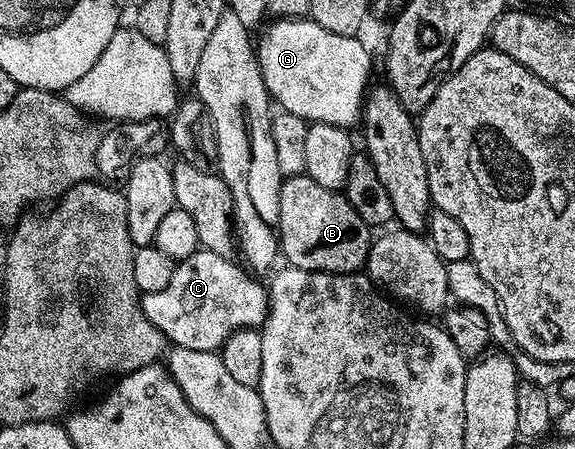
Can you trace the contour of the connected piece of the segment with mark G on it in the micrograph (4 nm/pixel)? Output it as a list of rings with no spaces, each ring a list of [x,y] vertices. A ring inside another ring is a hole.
[[[308,16],[278,17],[262,32],[261,39],[256,39],[255,51],[270,99],[287,113],[306,118],[309,124],[326,122],[353,128],[360,123],[375,59],[354,36],[327,32]]]

